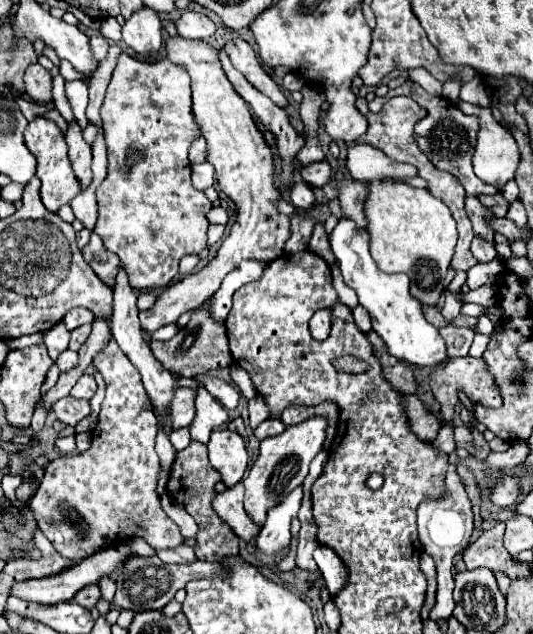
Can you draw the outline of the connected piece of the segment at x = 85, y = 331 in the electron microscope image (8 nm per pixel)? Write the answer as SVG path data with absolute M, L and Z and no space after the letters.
M81 325L77 329L71 331L71 341L69 341L69 349L73 351L79 351L79 347L85 343L87 335L91 333L91 325Z

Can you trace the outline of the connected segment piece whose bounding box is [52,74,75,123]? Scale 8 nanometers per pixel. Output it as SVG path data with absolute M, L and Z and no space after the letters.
M60 74L53 77L52 100L66 122L70 123L75 120L75 117L65 95L65 82L65 79Z

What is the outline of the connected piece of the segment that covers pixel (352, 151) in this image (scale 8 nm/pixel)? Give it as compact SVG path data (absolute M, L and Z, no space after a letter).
M361 143L349 147L347 155L347 169L351 177L359 183L373 181L377 177L397 177L397 179L411 179L417 177L417 169L407 163L397 163L389 159L383 151L373 145Z

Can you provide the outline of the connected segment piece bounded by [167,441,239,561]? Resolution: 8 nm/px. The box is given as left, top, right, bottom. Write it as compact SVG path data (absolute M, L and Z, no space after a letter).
M191 441L189 447L179 451L175 455L175 463L171 467L167 493L173 497L175 503L179 503L199 525L197 533L197 559L203 561L219 561L225 555L237 555L239 553L239 537L233 533L233 529L213 511L213 499L215 499L215 483L219 481L219 473L209 465L207 459L207 447L199 441Z

